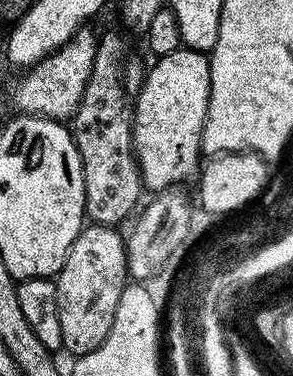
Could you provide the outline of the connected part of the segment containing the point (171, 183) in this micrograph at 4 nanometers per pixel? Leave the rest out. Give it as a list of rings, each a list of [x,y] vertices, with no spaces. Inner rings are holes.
[[[181,47],[170,55],[159,58],[157,65],[147,70],[144,86],[136,100],[136,123],[132,127],[132,139],[136,159],[140,162],[143,184],[152,191],[168,191],[180,187],[183,181],[197,176],[202,169],[202,142],[204,121],[208,117],[208,100],[212,97],[212,66],[209,58],[196,49]]]

